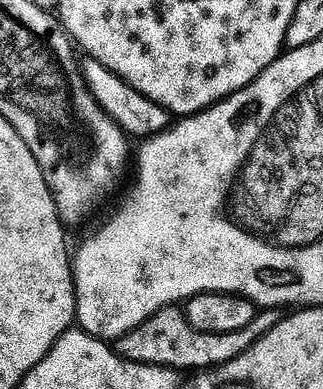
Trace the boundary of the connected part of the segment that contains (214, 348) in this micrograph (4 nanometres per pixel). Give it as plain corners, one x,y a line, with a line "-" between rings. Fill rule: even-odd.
263,309
256,314
253,321
249,321
249,325
245,325
245,329
237,329
237,333
201,333
197,329
189,329
189,341
187,339
185,341
183,339
181,341
161,339
165,333
159,325
157,327
146,327
144,323
141,323
131,332
139,333
141,329
145,329
145,364
148,366
169,367
171,370
180,373
186,373
186,371
203,373
208,369
223,367
229,361
241,357
241,353
249,350
259,339
265,338
284,317
282,310
-
151,355
153,355
153,359
149,360

